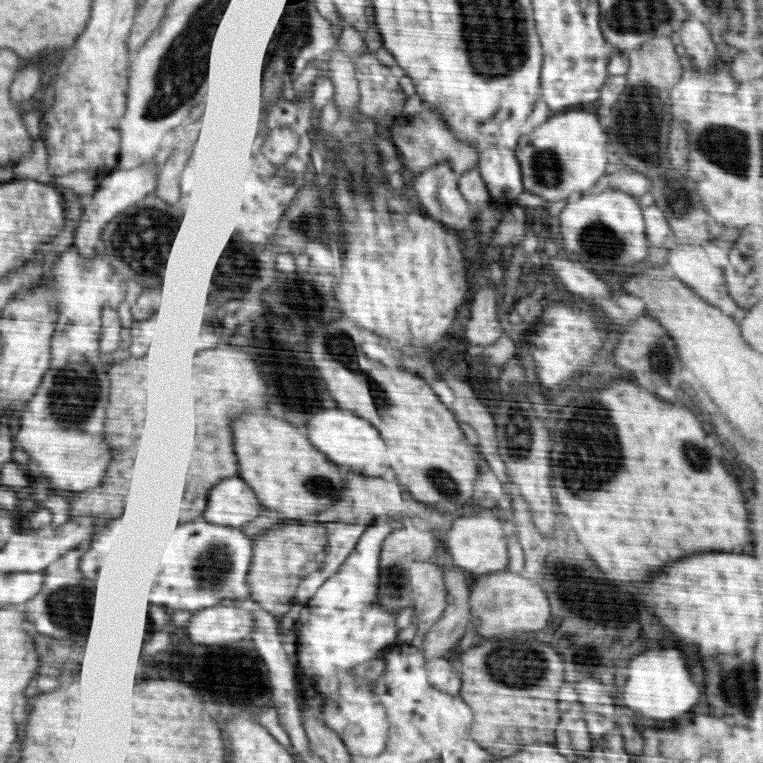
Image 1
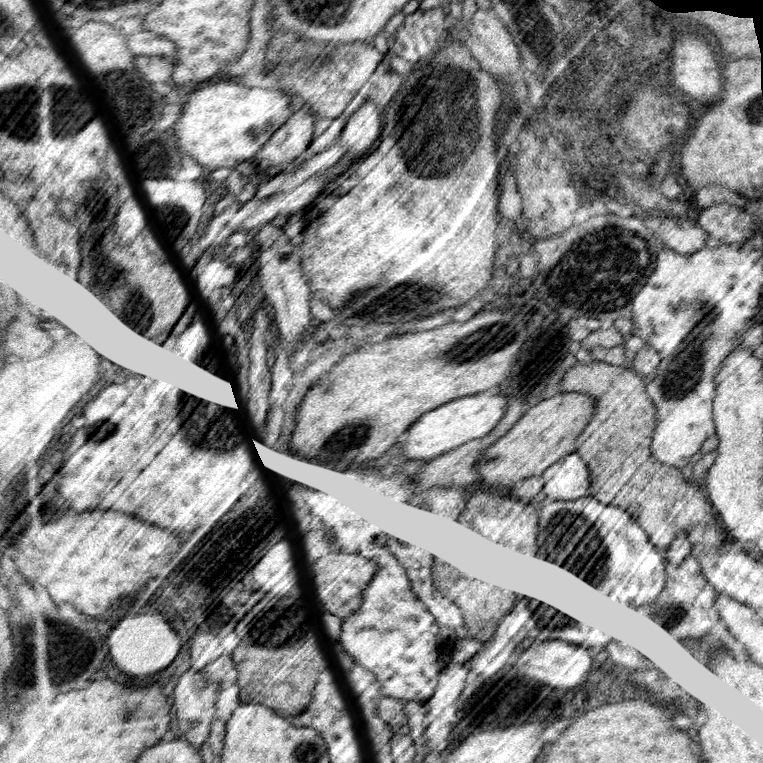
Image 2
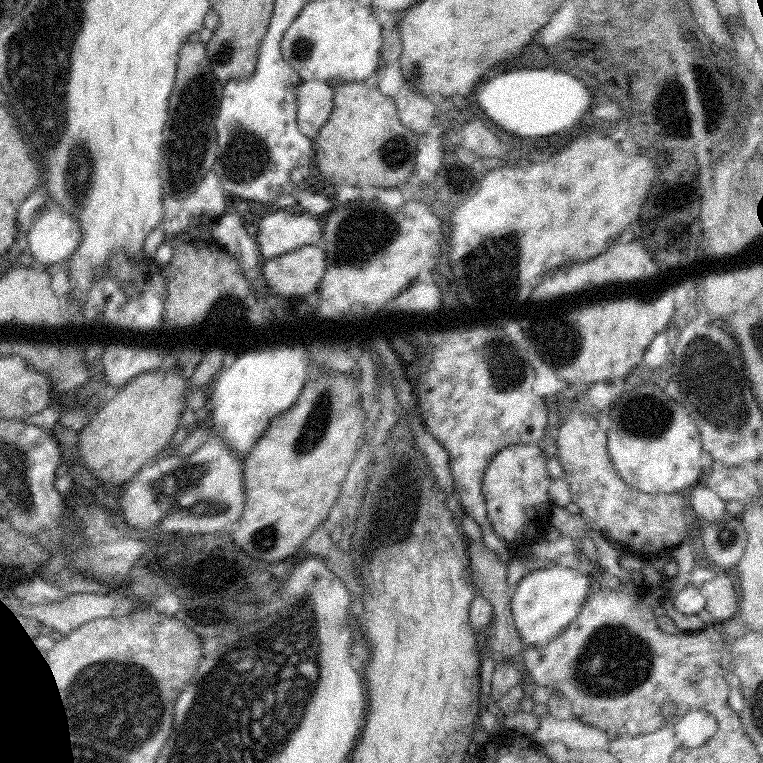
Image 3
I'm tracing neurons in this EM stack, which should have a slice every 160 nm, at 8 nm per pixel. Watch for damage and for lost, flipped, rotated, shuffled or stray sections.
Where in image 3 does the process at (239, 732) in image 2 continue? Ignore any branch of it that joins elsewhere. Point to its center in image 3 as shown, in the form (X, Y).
(335, 41)

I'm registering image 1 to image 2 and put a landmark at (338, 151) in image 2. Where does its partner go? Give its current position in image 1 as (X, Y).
(454, 191)

